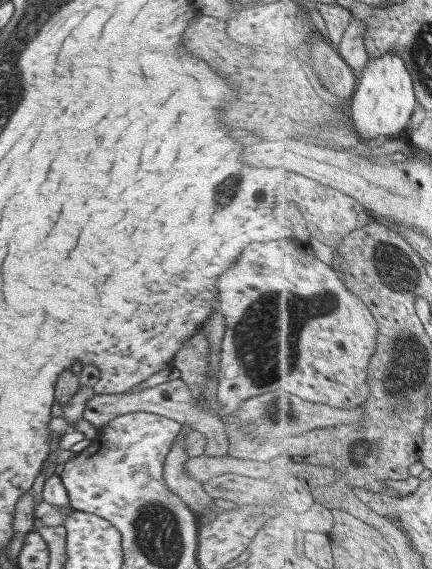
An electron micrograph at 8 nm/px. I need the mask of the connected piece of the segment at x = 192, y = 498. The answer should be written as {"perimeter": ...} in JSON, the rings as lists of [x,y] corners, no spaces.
{"perimeter":[[[178,437],[176,445],[171,447],[166,457],[163,475],[170,491],[180,496],[182,501],[186,502],[186,506],[199,516],[212,508],[214,500],[204,492],[203,483],[191,479],[185,473],[185,464],[189,459],[184,439]]]}

